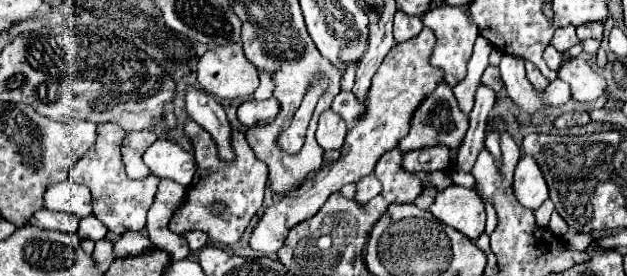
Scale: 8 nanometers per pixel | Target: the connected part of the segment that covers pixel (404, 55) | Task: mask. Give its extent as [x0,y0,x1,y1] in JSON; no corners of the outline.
[250,27,444,255]

